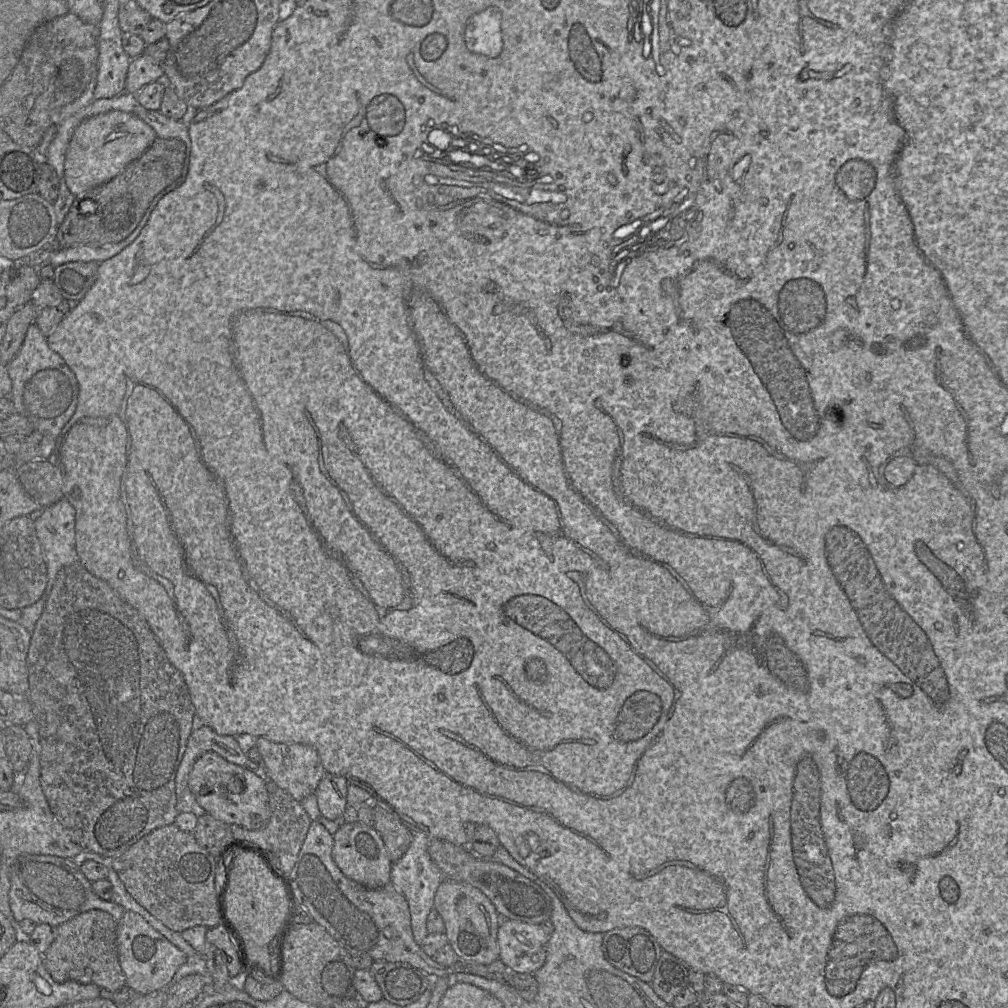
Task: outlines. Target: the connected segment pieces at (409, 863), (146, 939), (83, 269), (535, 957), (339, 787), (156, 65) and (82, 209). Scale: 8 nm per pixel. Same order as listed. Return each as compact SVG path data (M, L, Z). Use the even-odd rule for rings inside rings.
M412 832L412 841L405 854L391 866L391 883L406 899L410 912L411 929L415 942L420 945L428 934L426 920L429 912L434 908L434 896L439 884L444 879L437 865L428 853L430 837L423 832Z
M124 911L118 922L117 950L120 966L126 978L126 987L135 994L148 994L167 989L178 968L187 960L187 955L156 931L139 914Z
M68 262L54 268L53 282L63 298L71 303L79 302L94 285L98 274L97 262Z
M502 919L497 931L499 959L509 971L533 974L546 961L549 937L540 924Z
M324 773L316 790L318 808L321 814L334 820L342 816L347 805L348 780L339 775Z
M142 54L130 61L125 91L136 94L147 84L162 80L163 77L164 70L162 63L155 61L146 54Z
M156 138L152 145L136 160L112 180L76 195L64 221L58 226L56 237L42 249L59 251L74 246L100 247L105 244L118 243L129 236L137 227L154 197L164 190L164 194L178 188L185 181L189 158L185 157L185 144L177 138Z

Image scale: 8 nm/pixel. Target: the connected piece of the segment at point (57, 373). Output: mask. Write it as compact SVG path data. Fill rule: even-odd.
M35 323L29 326L19 351L7 365L7 371L12 382L10 399L16 413L25 417L35 431L57 438L75 413L79 384L64 359L50 349L47 338Z

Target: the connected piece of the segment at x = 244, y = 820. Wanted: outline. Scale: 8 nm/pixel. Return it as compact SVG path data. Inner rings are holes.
M206 752L196 760L189 774L188 787L207 814L228 825L258 830L268 823L270 807L267 779L262 774L225 760L215 752Z

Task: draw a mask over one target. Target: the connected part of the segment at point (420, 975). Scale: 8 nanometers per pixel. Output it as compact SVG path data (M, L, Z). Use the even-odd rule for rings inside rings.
M374 960L369 971L381 990L382 998L399 1006L416 1001L431 984L429 975L403 962Z

